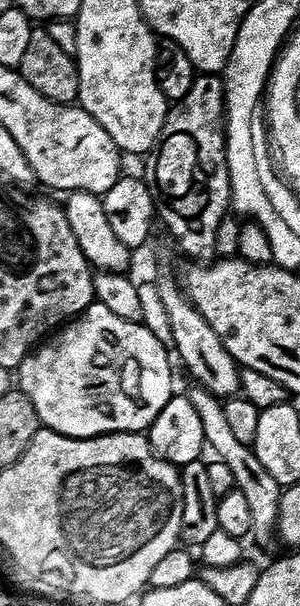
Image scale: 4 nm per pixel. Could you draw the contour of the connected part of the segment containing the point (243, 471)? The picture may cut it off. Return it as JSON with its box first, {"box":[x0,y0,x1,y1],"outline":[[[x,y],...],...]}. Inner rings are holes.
{"box":[187,386,282,547],"outline":[[[190,386],[187,394],[191,405],[195,407],[195,413],[199,413],[199,422],[203,425],[203,437],[205,438],[208,450],[214,451],[220,461],[225,465],[229,475],[233,478],[232,486],[239,493],[243,493],[243,501],[247,501],[247,510],[251,512],[251,529],[249,535],[261,547],[269,547],[275,543],[275,532],[277,530],[277,506],[281,500],[282,486],[263,469],[263,461],[259,461],[257,454],[252,447],[243,445],[234,437],[228,422],[226,421],[222,400],[206,391],[204,387]]]}

